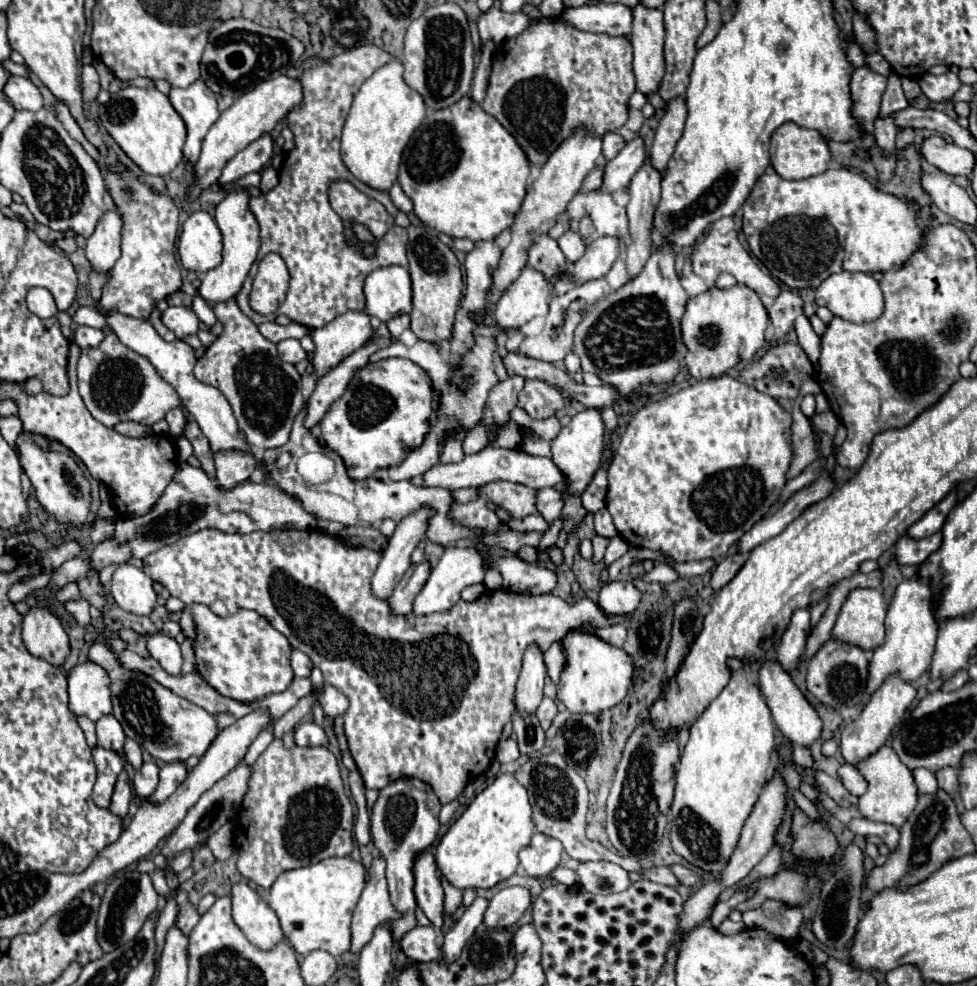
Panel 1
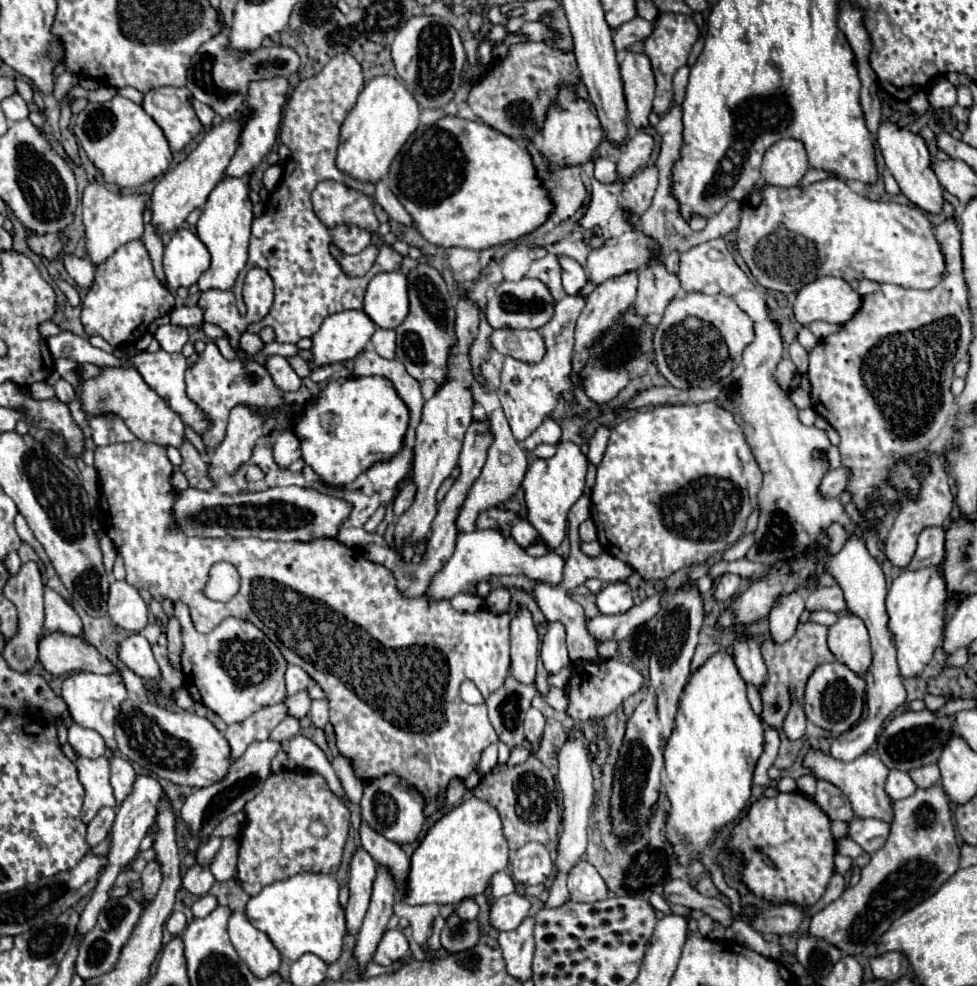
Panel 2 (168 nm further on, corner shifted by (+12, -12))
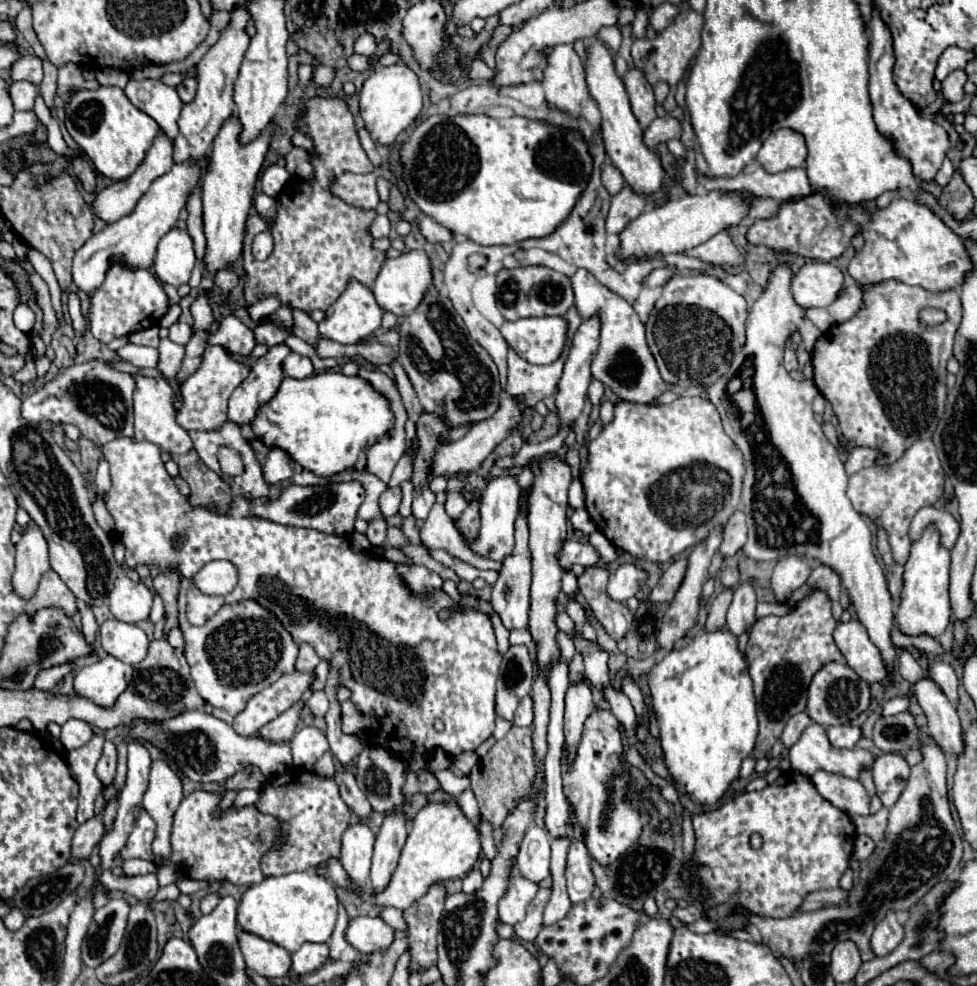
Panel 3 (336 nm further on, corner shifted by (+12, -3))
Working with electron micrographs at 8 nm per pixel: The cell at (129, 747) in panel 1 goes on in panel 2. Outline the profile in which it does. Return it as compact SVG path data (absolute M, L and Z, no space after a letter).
M77 672L75 676L69 676L63 682L63 694L61 698L69 706L69 714L73 722L77 722L83 728L90 728L99 732L107 746L115 746L113 728L117 720L117 712L121 712L121 704L127 700L127 688L121 684L121 676L117 674L93 674L93 672Z

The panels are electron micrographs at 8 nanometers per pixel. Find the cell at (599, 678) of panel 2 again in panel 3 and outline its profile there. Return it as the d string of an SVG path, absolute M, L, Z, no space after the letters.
M715 631L691 639L685 647L675 647L653 665L647 673L647 683L657 711L659 737L671 781L697 803L715 805L729 791L731 783L739 779L741 763L753 753L757 741L755 695L747 663L737 649L737 637L729 631Z

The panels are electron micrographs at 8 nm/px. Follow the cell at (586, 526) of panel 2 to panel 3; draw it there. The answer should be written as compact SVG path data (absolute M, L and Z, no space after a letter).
M585 509L573 511L573 515L571 515L571 525L573 525L577 531L585 533L585 535L589 535L589 533L593 533L593 531L597 529L595 523L591 521L591 517L589 517L589 513L587 513Z

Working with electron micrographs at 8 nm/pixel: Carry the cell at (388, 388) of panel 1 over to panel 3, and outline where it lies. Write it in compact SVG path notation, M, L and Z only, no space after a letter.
M323 371L307 379L285 377L277 395L265 403L251 427L263 443L285 449L303 469L331 477L353 469L359 455L383 439L395 425L389 399L365 379Z

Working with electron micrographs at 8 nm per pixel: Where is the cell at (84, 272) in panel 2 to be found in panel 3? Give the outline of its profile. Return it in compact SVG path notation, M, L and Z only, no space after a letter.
M187 159L183 163L175 163L171 167L169 173L157 177L153 181L153 185L149 187L149 191L139 199L137 209L125 217L119 219L117 223L107 225L103 231L99 231L97 235L93 235L73 257L73 281L81 291L95 291L103 279L105 273L111 265L113 257L121 257L121 261L125 265L129 265L131 269L149 269L153 259L155 259L155 251L157 251L157 243L159 239L175 227L181 209L185 207L187 199L191 197L193 189L201 183L201 177L205 175L209 167L209 159Z

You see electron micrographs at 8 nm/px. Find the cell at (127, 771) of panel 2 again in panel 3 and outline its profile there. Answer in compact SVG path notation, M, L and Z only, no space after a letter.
M105 741L103 755L97 763L97 777L103 781L103 785L109 785L115 779L117 771L117 747L111 741Z

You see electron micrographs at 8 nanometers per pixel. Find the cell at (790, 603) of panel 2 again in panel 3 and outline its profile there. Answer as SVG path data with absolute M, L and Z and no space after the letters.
M789 555L781 559L775 565L773 577L771 577L771 589L775 593L775 599L781 603L789 601L793 591L799 589L807 581L809 573L811 573L811 567L801 557Z

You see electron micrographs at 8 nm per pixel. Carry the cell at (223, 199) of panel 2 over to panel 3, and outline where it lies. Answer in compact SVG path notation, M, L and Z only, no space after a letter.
M231 117L221 127L217 139L213 141L213 151L209 157L209 171L201 183L201 201L203 201L203 229L205 229L205 267L211 273L217 273L225 267L231 267L243 251L243 233L245 221L249 215L249 207L253 205L253 187L263 165L271 129L263 131L253 143L241 145L237 135L241 131L237 117Z

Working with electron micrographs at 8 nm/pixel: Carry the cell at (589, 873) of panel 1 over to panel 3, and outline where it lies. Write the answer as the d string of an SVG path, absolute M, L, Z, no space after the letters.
M573 841L567 855L567 891L571 903L579 903L591 897L595 889L595 875L591 871L591 855L583 841Z

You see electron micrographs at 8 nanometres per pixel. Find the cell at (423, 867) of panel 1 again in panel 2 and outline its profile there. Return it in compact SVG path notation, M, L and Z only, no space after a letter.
M361 822L359 834L361 834L363 848L373 856L373 860L377 864L389 866L393 878L397 880L397 890L399 890L399 894L403 894L405 892L405 878L409 872L407 854L391 840L385 840L385 836L381 836L379 832L373 832L373 828L369 828L369 824L365 824L365 822Z

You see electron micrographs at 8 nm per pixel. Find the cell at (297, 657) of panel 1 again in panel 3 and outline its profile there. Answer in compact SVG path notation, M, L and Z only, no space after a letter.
M301 645L299 647L299 657L297 657L295 669L301 671L301 673L309 673L309 671L313 671L319 665L319 661L321 659L317 657L317 653L309 645Z

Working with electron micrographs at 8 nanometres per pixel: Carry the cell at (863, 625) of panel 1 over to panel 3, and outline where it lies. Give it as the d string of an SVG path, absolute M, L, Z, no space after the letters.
M857 621L839 623L833 631L833 639L843 653L847 665L861 675L867 683L883 681L885 679L885 663L881 659L879 649L871 643L867 629Z

